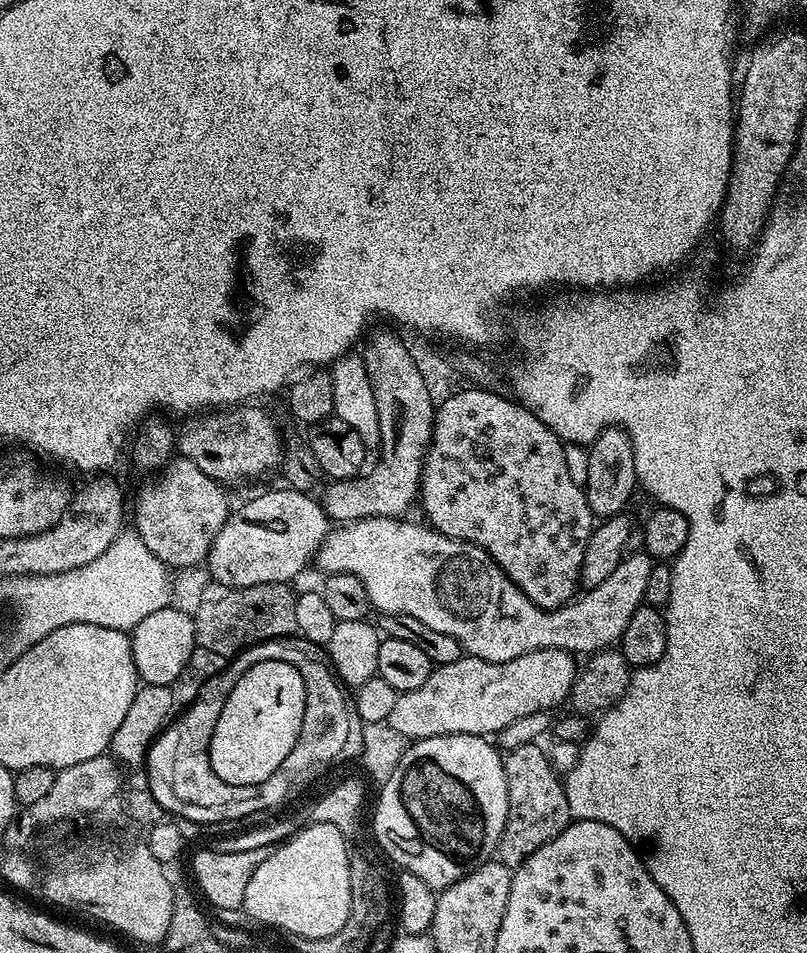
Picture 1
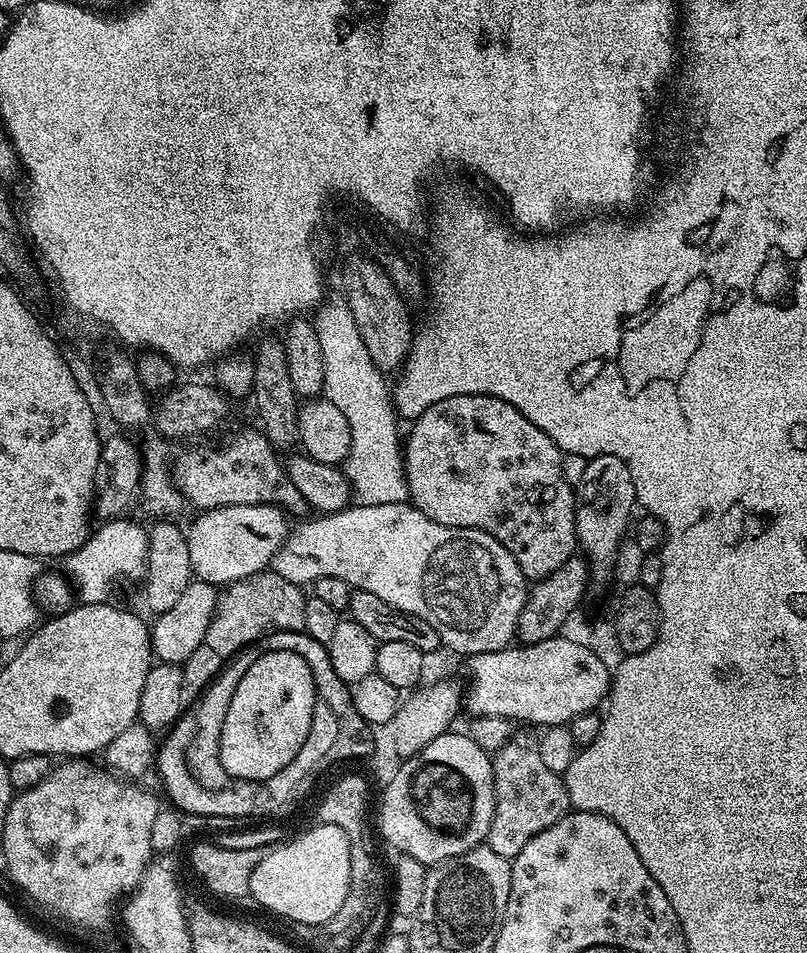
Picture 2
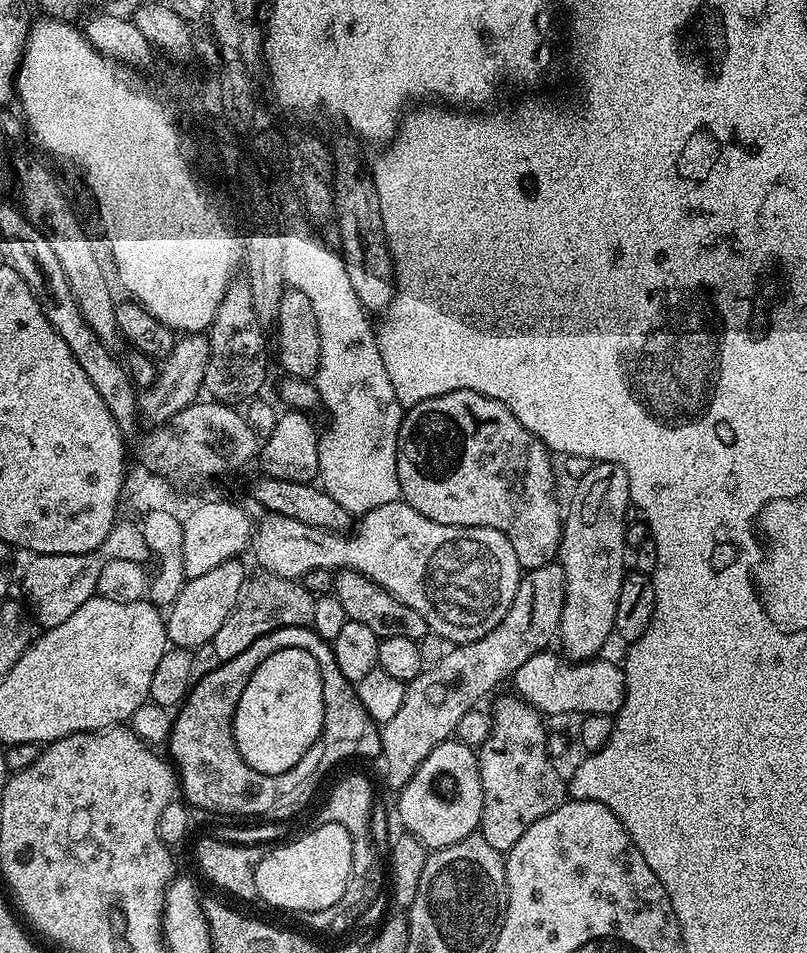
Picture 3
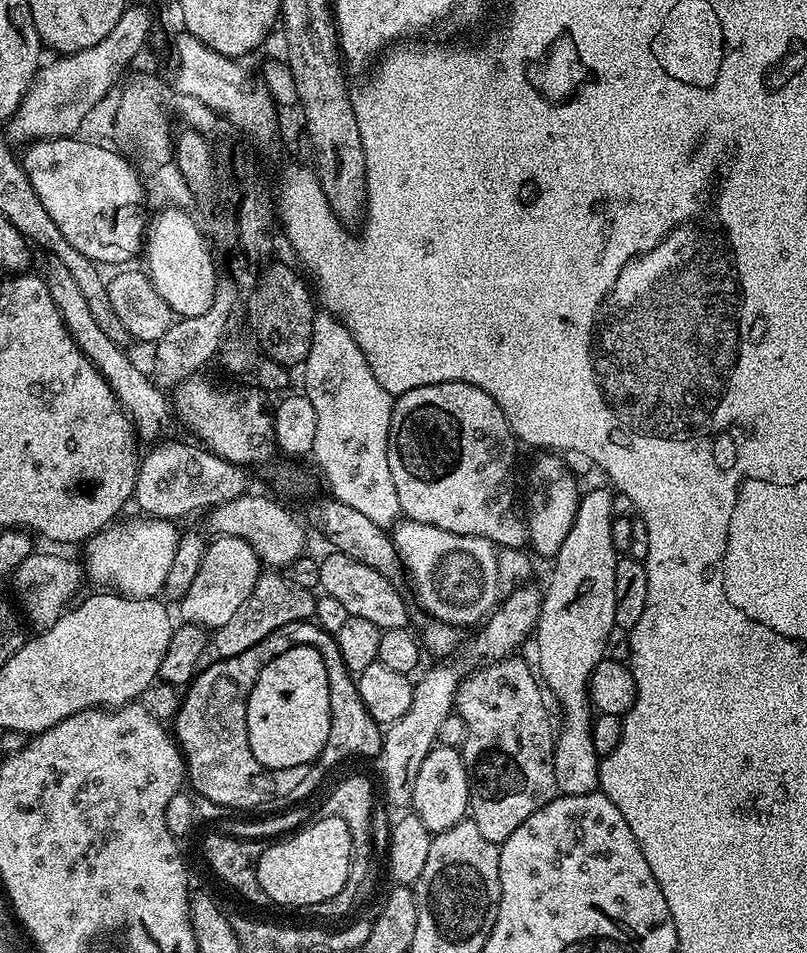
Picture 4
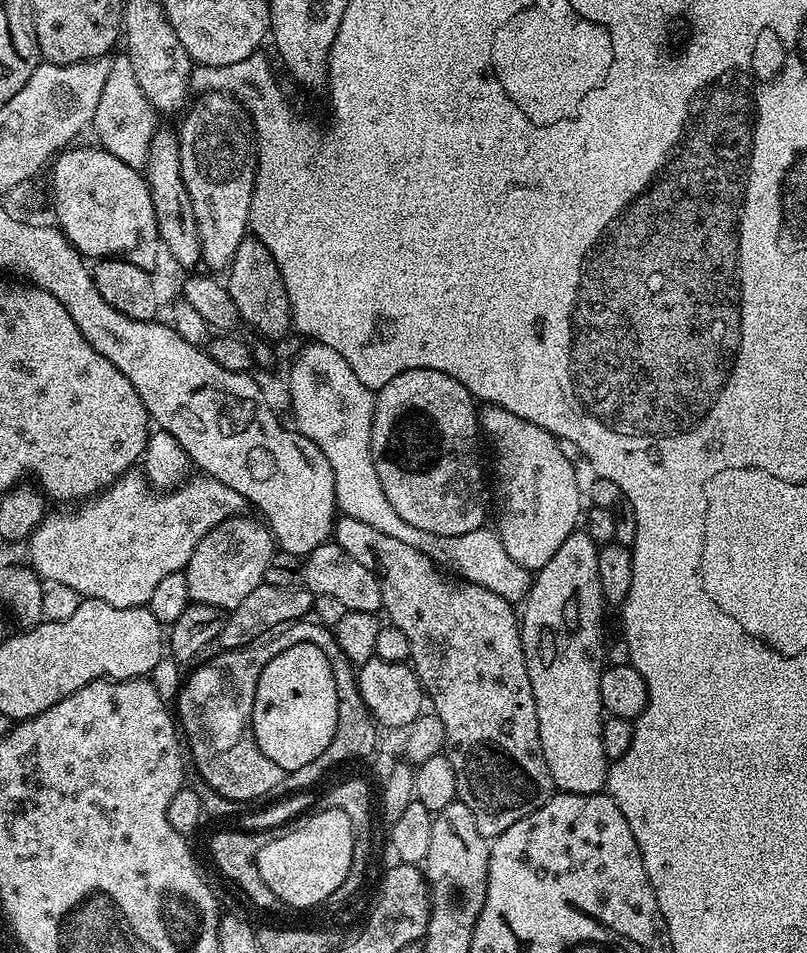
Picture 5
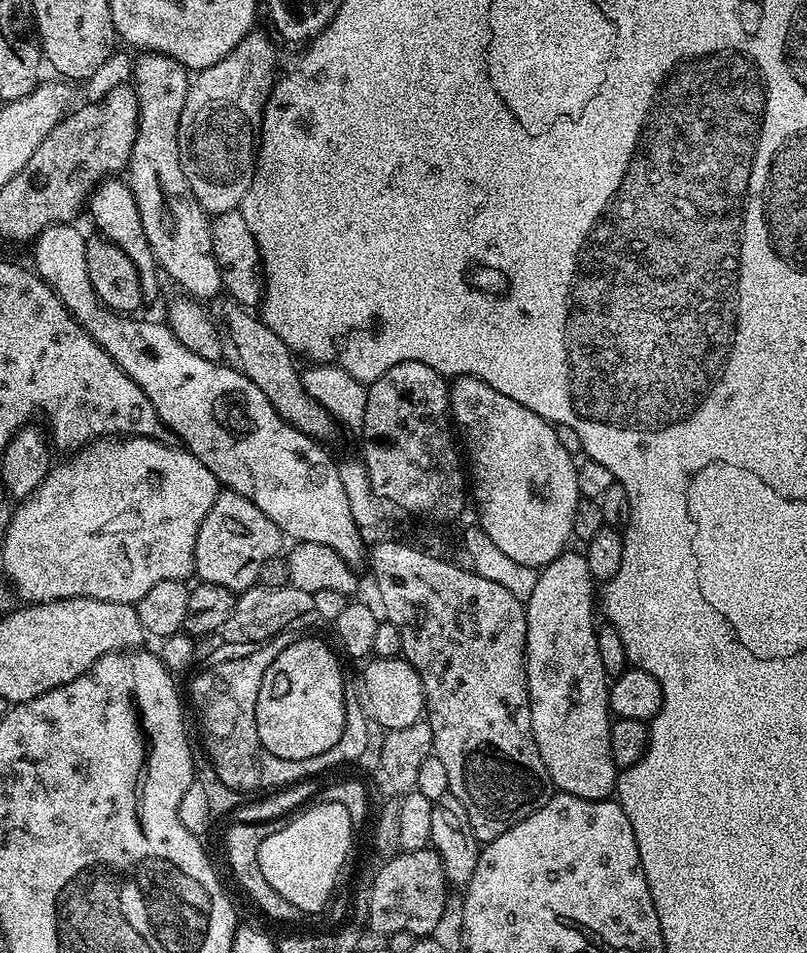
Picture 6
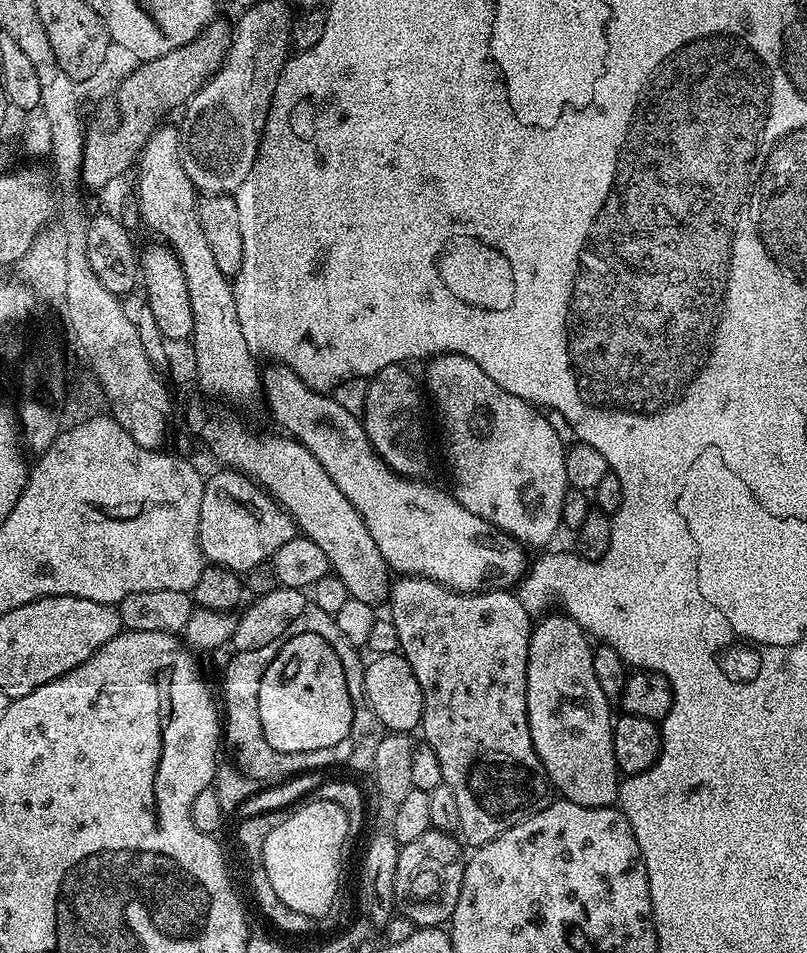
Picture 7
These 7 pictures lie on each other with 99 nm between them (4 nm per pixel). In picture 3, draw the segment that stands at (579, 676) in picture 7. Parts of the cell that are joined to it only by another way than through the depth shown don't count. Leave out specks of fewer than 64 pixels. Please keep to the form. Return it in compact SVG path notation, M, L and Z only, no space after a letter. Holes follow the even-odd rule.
M593 463L590 474L575 481L574 488L572 505L567 505L563 517L564 533L560 535L558 553L558 563L566 574L558 644L567 659L579 662L593 659L616 626L614 610L618 610L618 594L626 575L624 519L630 501L628 475L617 464Z

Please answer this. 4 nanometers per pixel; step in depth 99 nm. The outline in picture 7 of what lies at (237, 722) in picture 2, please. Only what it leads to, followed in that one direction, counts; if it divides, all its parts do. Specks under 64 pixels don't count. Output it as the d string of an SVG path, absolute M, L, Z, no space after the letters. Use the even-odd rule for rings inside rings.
M299 634L290 638L270 662L262 676L258 691L258 718L262 722L262 734L276 752L317 752L326 746L338 746L349 739L352 731L352 704L346 688L342 662L329 642L318 634Z

